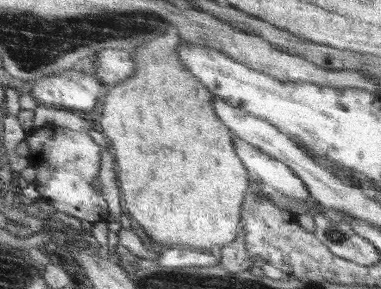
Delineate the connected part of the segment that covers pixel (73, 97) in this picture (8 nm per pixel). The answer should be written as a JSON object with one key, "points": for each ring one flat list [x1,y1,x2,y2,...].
{"points":[[69,69,51,78,35,79,27,92,39,105,92,112,105,89,95,74]]}

